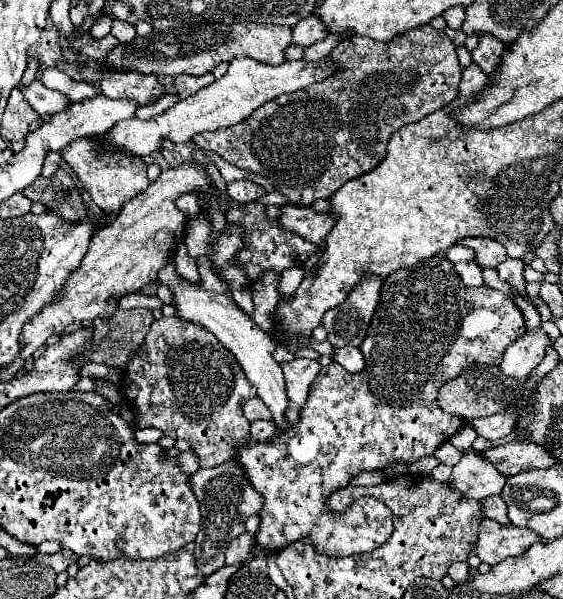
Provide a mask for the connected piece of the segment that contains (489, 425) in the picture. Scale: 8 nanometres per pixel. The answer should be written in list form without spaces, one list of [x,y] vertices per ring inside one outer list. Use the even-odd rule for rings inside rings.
[[[508,407],[505,411],[501,413],[495,413],[495,415],[489,415],[489,417],[475,418],[471,423],[473,423],[473,429],[489,439],[489,441],[495,441],[499,437],[505,437],[509,435],[515,427],[515,421],[517,421],[518,409],[516,407]]]

